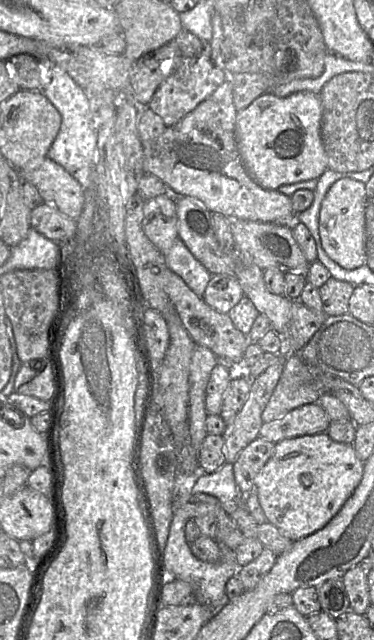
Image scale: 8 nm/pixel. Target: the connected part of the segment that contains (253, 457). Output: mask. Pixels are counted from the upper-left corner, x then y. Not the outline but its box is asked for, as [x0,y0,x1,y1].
[234,437,275,495]

